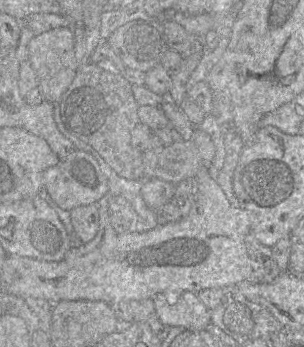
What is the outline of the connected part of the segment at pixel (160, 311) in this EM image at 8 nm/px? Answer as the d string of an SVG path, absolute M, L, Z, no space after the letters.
M192 291L181 293L173 304L167 300L167 296L155 295L155 316L163 325L170 327L182 327L184 330L204 330L210 323L210 311L199 299L198 294Z

